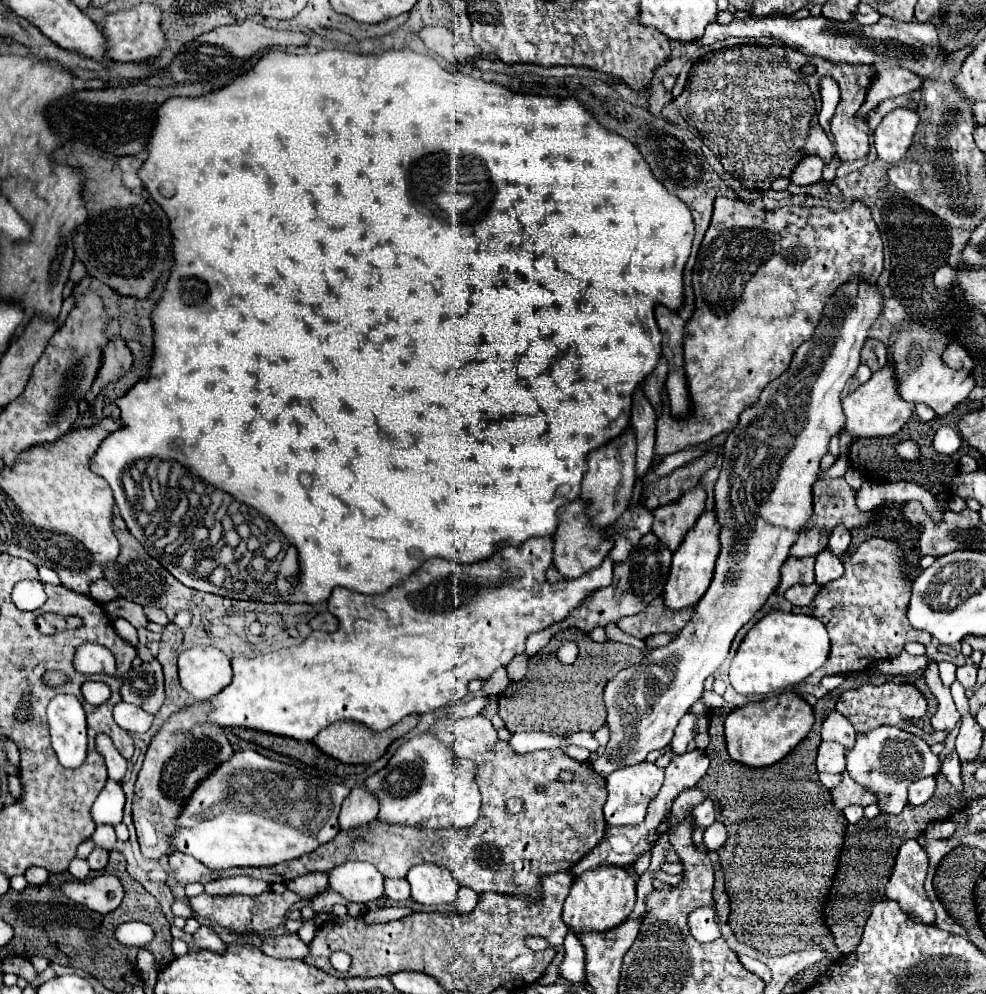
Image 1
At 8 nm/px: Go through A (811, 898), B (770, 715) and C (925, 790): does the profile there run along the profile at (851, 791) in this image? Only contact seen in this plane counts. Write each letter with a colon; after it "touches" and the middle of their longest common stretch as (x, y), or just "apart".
A: touches (833, 803)
B: apart
C: apart

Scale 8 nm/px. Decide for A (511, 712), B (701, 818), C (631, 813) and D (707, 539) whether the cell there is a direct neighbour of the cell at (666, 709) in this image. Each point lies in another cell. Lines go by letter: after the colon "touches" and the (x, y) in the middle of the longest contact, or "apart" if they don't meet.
A: touches (611, 678)
B: apart
C: touches (624, 767)
D: touches (717, 556)

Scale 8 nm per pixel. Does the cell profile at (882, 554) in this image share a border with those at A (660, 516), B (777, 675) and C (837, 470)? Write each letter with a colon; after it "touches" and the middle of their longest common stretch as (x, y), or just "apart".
A: apart
B: touches (817, 619)
C: apart

